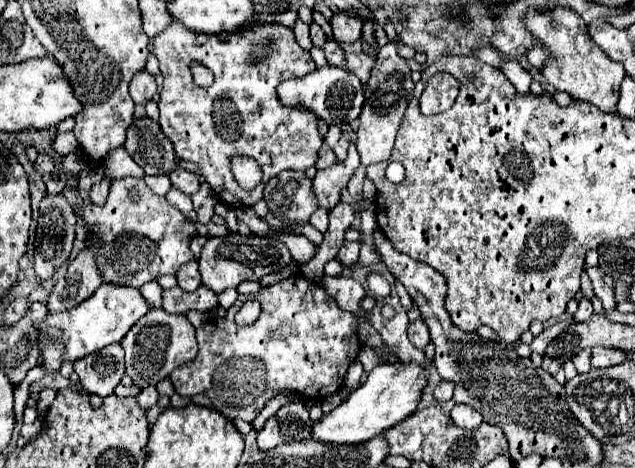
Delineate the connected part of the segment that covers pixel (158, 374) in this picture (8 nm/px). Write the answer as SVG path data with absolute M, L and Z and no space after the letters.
M151 307L147 315L143 315L123 337L121 341L125 349L125 369L133 383L141 389L147 385L157 385L161 379L169 377L171 371L183 363L189 363L197 357L197 341L195 327L189 323L185 315L169 315L163 309Z

